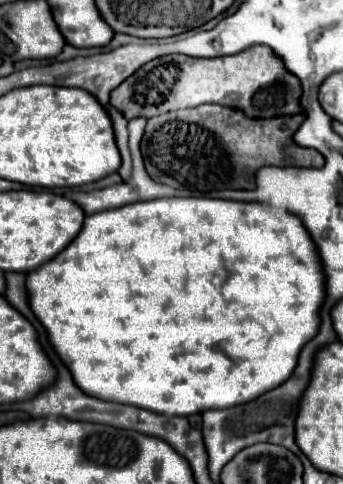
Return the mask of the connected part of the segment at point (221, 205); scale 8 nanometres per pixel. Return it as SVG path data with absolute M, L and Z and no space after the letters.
M156 198L90 214L74 242L70 242L70 246L54 260L32 270L26 280L32 312L48 330L52 346L70 368L74 382L86 394L100 400L134 404L166 416L190 416L212 408L246 404L286 382L298 364L300 350L318 334L318 306L322 306L322 294L326 294L322 286L326 286L326 274L322 274L322 262L318 262L318 248L310 234L306 234L300 218L278 210L272 204L220 198Z

